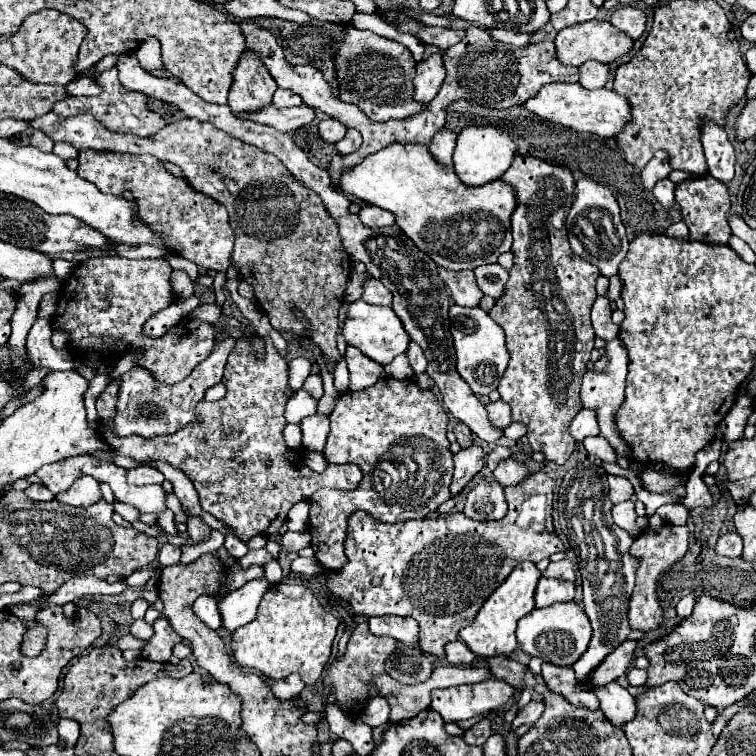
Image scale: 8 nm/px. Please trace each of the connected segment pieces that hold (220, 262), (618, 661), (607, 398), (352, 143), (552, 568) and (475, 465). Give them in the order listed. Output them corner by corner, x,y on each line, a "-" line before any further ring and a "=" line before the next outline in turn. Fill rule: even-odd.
81,150
77,174
93,182
105,194
123,194
123,190
129,190
139,204
139,216
151,224
153,230
163,224
163,230
167,232
167,248
205,270
227,272
235,236
225,206
193,190
185,178
167,172
163,162
155,156
=
625,640
615,648
601,664
599,668
589,676
591,686
605,686
611,680
617,680
619,676
625,676
631,666
631,656
637,648
637,640
=
613,340
605,346
605,354
593,364
591,370
585,372
583,376
583,384
581,384
581,404
583,408
589,408
597,414
597,422
599,422
599,430
601,436
611,444
611,448
617,452
617,456
629,460
629,468
637,470
637,472
645,472
647,464
639,464
631,460
631,446
623,440
623,436
619,436
619,430
615,426
615,416
617,410
623,404
623,390
625,390
625,376
627,376
627,350
621,344
621,340
=
349,128
347,134
345,134
345,138
335,144
337,152
341,152
341,154
351,154
351,152
355,152
359,146
361,146
361,134
359,134
357,130
353,130
353,128
=
565,558
561,562
551,562
547,566
547,570
543,572
545,578
559,578
559,580
569,580
573,582
575,580
575,572
573,572
573,564
=
473,442
467,448
461,448
455,456
455,472
451,480
451,492
457,494
483,466
485,466
485,450
481,444

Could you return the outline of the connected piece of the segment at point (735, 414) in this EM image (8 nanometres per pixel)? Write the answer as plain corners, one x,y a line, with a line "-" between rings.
739,396
737,402
731,406
731,412
727,412
727,416
725,416
725,422
727,422
727,430
723,434
725,442
733,442
733,440
743,438
745,420
751,412
753,412
753,398

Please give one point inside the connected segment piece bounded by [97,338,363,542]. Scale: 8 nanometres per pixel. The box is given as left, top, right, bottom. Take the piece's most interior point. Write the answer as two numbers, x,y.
234,453

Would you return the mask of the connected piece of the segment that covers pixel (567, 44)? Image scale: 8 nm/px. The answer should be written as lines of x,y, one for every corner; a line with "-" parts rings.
587,20
587,22
575,24
575,26
567,26
567,28
559,30
559,34
555,38
557,56
563,64
569,64
569,66
579,66
587,60
597,60
597,62
609,64
609,62
617,60
619,56
623,56
631,46
633,46
633,40
625,32
617,30
613,24
609,24
605,20

